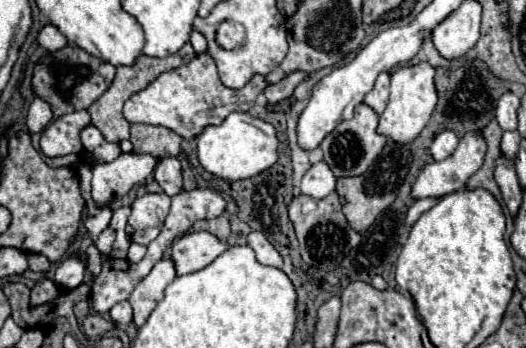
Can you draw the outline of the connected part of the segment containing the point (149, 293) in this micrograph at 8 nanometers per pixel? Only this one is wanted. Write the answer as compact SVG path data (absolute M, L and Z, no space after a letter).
M160 259L154 269L136 285L130 295L130 305L134 309L134 325L142 327L150 317L152 309L164 297L164 289L174 281L176 271L172 259Z

